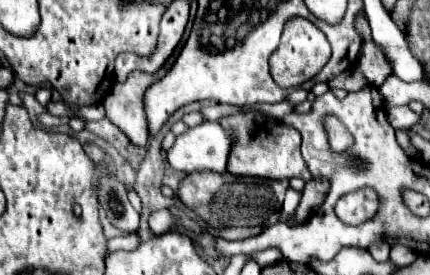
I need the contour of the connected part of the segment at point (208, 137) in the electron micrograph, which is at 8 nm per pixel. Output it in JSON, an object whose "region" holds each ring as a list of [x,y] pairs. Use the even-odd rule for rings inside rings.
{"region":[[[204,122],[176,138],[174,146],[166,152],[168,162],[172,168],[188,174],[202,170],[226,174],[232,140],[234,134],[218,122]]]}

